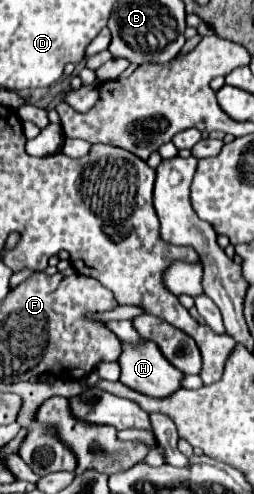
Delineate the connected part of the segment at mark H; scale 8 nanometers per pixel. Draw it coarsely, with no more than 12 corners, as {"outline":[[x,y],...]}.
{"outline":[[154,342],[122,346],[122,384],[150,398],[182,390]]}

